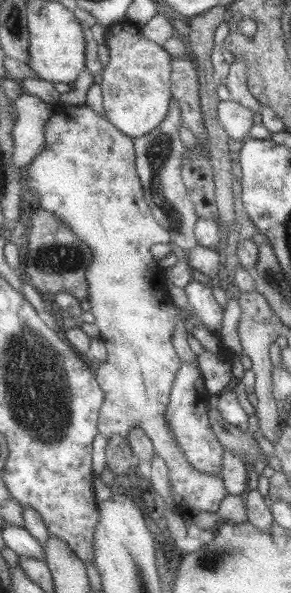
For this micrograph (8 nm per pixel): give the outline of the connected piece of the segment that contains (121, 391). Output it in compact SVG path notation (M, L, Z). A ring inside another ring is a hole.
M56 105L43 123L43 136L45 142L42 149L29 162L22 183L31 196L37 196L37 208L50 212L67 226L85 243L92 256L84 272L86 299L90 304L89 312L95 318L94 324L99 330L98 338L103 342L106 352L105 361L95 364L95 378L104 394L104 402L98 410L96 429L107 439L112 434L128 438L132 428L140 428L152 442L154 454L166 462L173 504L185 512L191 508L216 512L221 500L227 495L222 478L220 475L197 472L190 467L173 440L164 417L170 388L181 365L172 345L179 312L175 310L176 307L166 292L167 278L163 267L149 252L152 244L167 244L170 238L168 232L157 224L145 202L134 164L133 139L119 132L102 114L86 105Z

